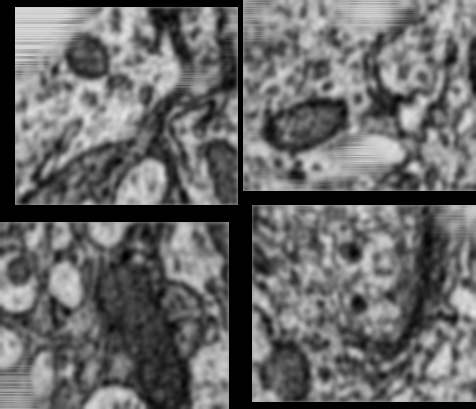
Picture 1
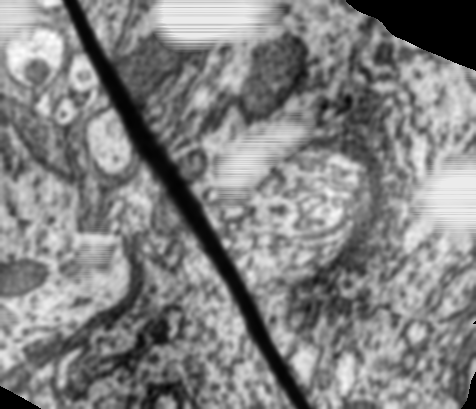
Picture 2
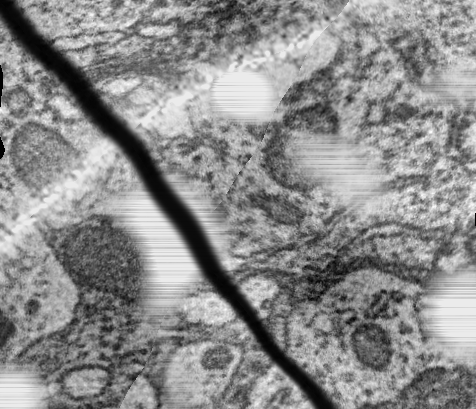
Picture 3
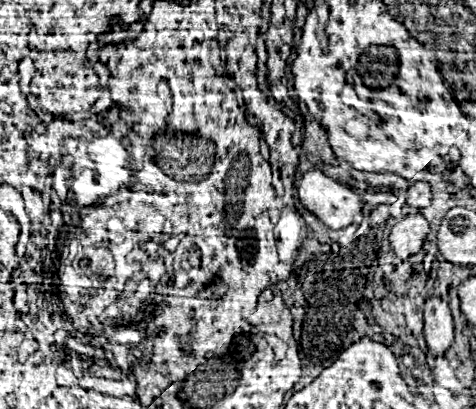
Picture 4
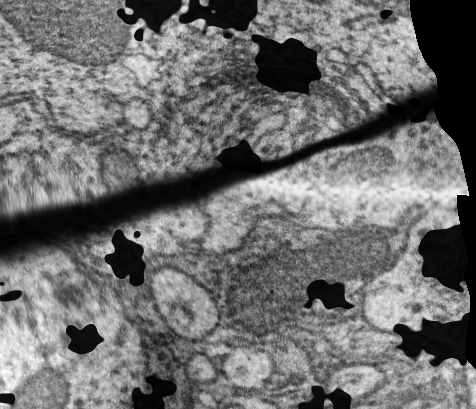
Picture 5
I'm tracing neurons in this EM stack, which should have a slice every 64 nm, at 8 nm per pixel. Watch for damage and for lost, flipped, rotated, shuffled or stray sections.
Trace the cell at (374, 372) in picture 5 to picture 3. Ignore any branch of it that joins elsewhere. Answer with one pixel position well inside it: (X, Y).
(85, 382)

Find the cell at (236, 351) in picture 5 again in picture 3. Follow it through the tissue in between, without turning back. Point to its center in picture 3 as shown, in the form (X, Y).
(211, 310)

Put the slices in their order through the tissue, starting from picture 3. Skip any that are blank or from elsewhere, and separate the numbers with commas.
3, 4, 1, 2, 5

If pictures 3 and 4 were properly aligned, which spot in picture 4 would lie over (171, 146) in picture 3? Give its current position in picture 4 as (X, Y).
(169, 250)

